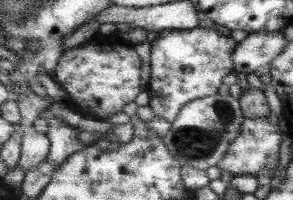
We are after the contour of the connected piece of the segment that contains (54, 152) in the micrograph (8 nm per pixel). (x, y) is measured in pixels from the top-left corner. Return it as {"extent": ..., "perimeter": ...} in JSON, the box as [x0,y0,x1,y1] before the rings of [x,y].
{"extent":[39,111,86,167],"perimeter":[[[47,111],[41,112],[39,117],[47,121],[48,131],[46,134],[51,140],[50,152],[48,160],[56,167],[62,166],[64,161],[67,161],[71,155],[81,151],[86,145],[79,140],[79,129],[70,126],[61,121]]]}

